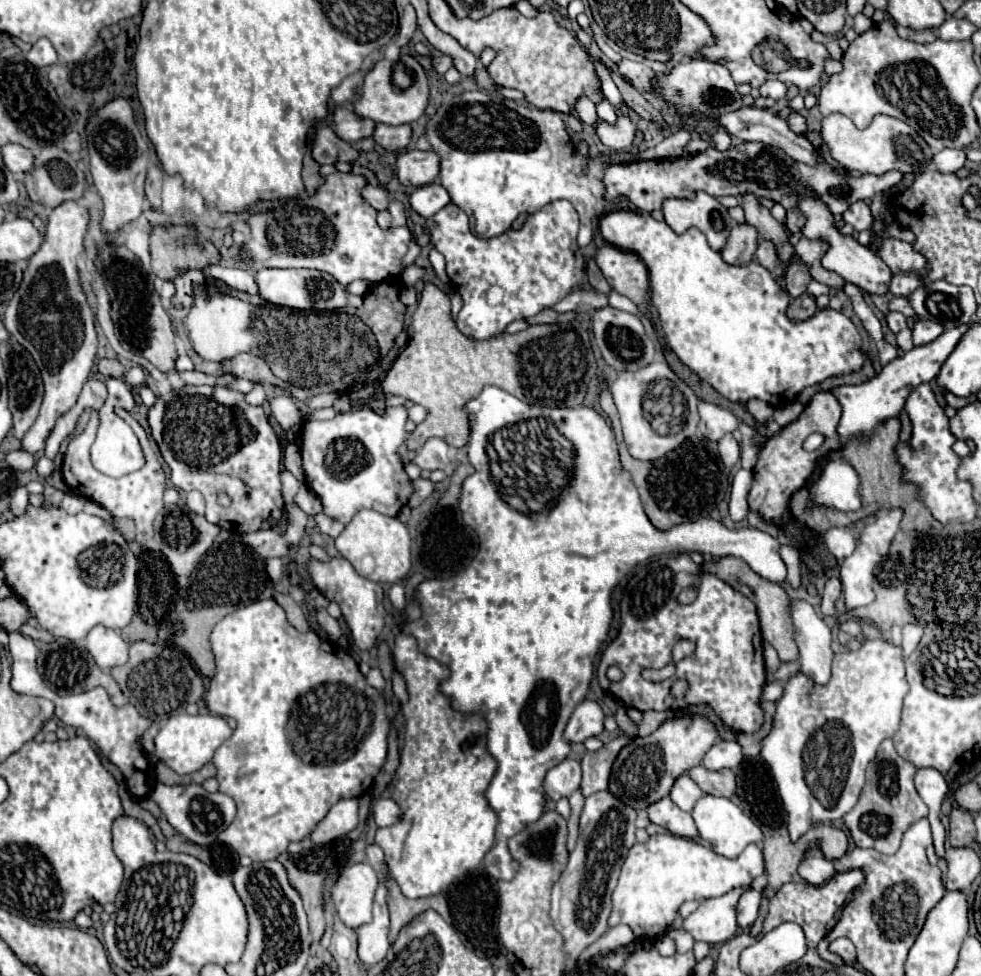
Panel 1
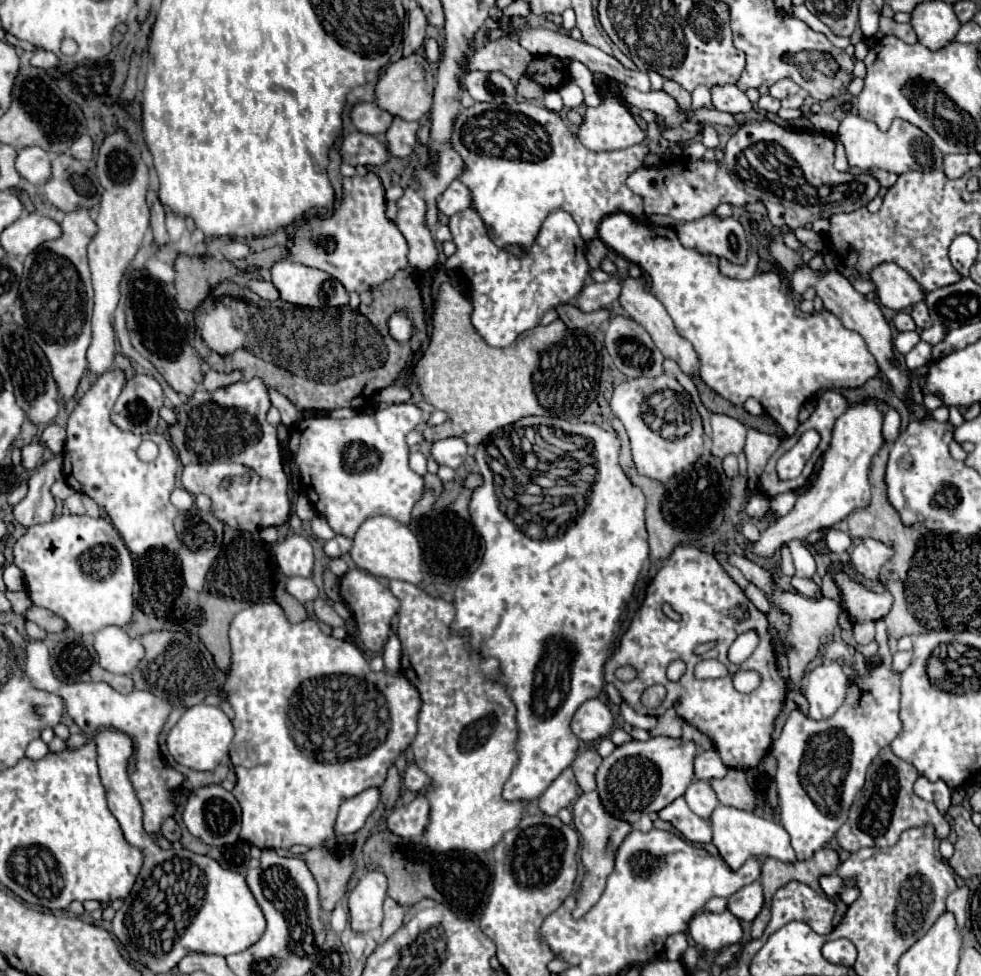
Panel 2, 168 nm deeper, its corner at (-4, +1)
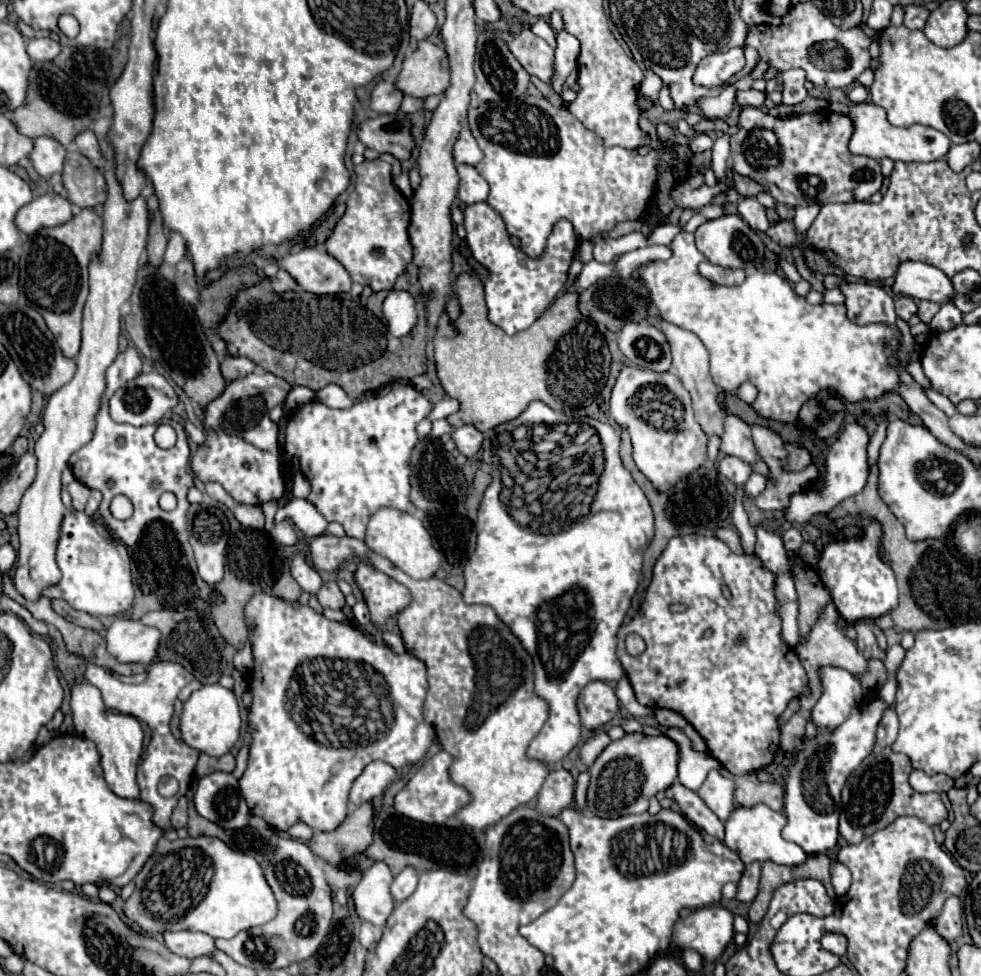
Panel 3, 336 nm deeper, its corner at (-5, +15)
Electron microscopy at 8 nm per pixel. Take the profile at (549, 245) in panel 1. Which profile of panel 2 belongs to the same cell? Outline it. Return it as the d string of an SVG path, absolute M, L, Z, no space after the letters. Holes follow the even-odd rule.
M473 208L453 214L449 218L449 230L457 252L437 272L461 270L469 278L473 304L471 324L489 346L505 348L519 334L535 328L543 312L571 302L581 292L585 276L589 274L586 243L579 234L577 222L565 210L551 212L541 224L541 232L531 248L519 256L495 246Z

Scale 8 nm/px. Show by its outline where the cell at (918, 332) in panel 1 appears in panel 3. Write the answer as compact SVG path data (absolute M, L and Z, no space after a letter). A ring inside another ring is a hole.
M944 304L944 306L940 306L938 314L932 318L930 328L934 332L944 332L944 330L952 330L960 324L962 324L962 312L954 304Z

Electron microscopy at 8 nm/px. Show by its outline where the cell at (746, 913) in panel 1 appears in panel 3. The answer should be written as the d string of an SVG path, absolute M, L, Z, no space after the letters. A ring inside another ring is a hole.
M752 862L750 866L746 866L746 870L738 882L736 900L752 902L758 894L758 882L760 882L760 862Z

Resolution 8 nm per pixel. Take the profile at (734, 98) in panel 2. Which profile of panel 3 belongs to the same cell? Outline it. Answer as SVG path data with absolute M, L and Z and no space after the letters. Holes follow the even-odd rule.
M746 90L746 92L736 92L736 102L740 106L752 106L752 108L762 108L764 106L764 100L766 100L766 94L764 92L758 92L758 90Z

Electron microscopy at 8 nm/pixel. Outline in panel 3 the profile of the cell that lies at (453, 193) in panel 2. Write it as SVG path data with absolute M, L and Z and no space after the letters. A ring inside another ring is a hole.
M460 164L458 166L458 174L460 174L460 190L458 190L458 198L464 204L478 204L484 202L488 198L488 182L476 172L474 166L470 164Z

